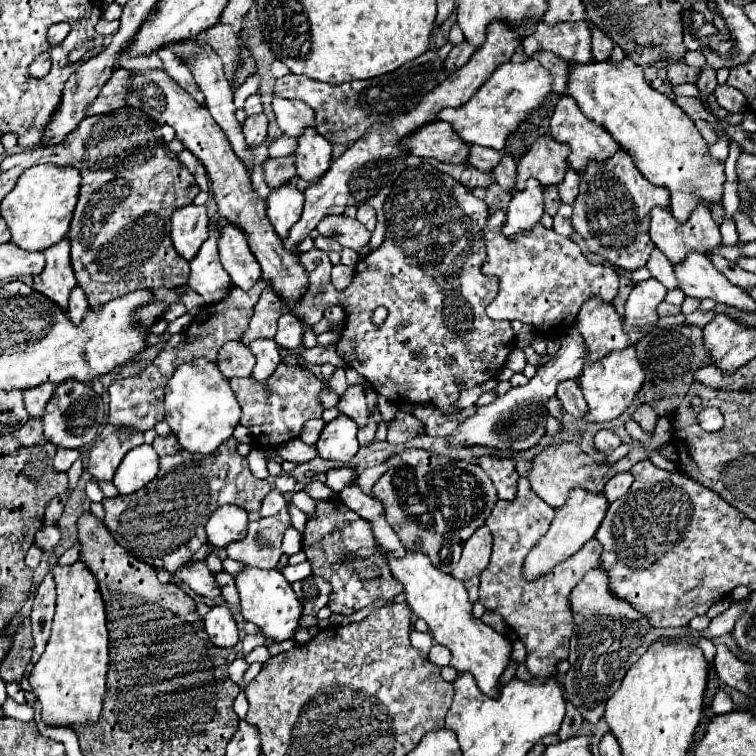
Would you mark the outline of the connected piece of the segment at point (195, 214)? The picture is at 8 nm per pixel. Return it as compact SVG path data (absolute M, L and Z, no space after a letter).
M187 205L179 207L171 217L171 239L175 245L175 251L183 259L193 259L203 245L203 241L209 237L209 217L205 207Z

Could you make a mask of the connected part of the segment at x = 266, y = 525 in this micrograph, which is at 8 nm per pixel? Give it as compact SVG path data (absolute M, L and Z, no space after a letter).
M281 509L277 515L251 521L245 539L229 543L229 547L225 547L227 557L251 567L273 569L279 563L281 539L289 525L291 517L287 509Z

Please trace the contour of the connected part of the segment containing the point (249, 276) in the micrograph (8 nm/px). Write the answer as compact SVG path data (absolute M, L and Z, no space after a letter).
M225 223L219 227L217 245L221 263L231 275L233 283L245 291L251 289L261 277L261 267L249 249L247 235L235 223Z

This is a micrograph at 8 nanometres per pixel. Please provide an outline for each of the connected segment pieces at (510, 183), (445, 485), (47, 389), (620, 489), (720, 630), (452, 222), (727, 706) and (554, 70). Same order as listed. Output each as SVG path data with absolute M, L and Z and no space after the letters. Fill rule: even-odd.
M509 153L501 155L501 163L493 167L493 177L505 191L515 189L515 159Z
M405 449L401 453L393 453L383 461L383 465L387 465L387 471L373 485L371 493L383 503L387 523L397 531L405 547L427 553L435 567L445 573L451 573L461 557L463 543L473 535L479 525L485 523L487 515L493 509L493 503L497 501L497 491L489 475L479 465L451 459L445 455L435 455L433 451L425 449Z
M45 383L41 387L31 387L29 391L23 391L23 401L25 401L25 409L31 417L39 417L43 413L45 403L49 401L51 393L55 391L55 383Z
M623 471L623 473L613 475L609 479L609 483L605 485L605 491L603 491L605 497L607 497L607 501L613 503L615 499L623 497L627 493L627 489L631 487L631 483L633 483L633 473L631 471Z
M747 599L733 601L731 607L729 607L727 611L723 611L721 615L713 617L711 623L709 623L709 627L703 629L703 631L699 631L699 635L705 637L705 639L715 639L715 637L721 637L721 635L725 635L725 633L731 633L735 621L737 621L739 615L745 611L745 603L747 603Z
M419 165L415 169L405 169L397 177L383 211L387 217L385 239L375 251L357 263L347 289L339 291L332 285L332 264L327 252L313 247L299 255L301 265L305 265L309 285L305 295L289 305L289 311L303 317L307 325L315 325L329 305L341 305L345 311L345 327L337 341L337 353L351 369L355 369L393 405L403 407L431 403L445 415L457 415L459 407L455 403L461 389L469 389L497 377L515 345L509 321L495 321L485 313L485 307L497 295L497 277L487 277L479 271L485 259L483 225L487 219L487 205L451 175L441 173L431 165ZM377 307L387 307L389 311L381 325L375 325L371 319Z
M717 689L711 707L713 707L715 713L729 713L729 711L733 711L733 701L731 701L731 697L723 689Z
M537 51L533 55L525 55L525 59L537 59L553 79L553 91L559 96L567 94L567 61L549 53L549 51Z

